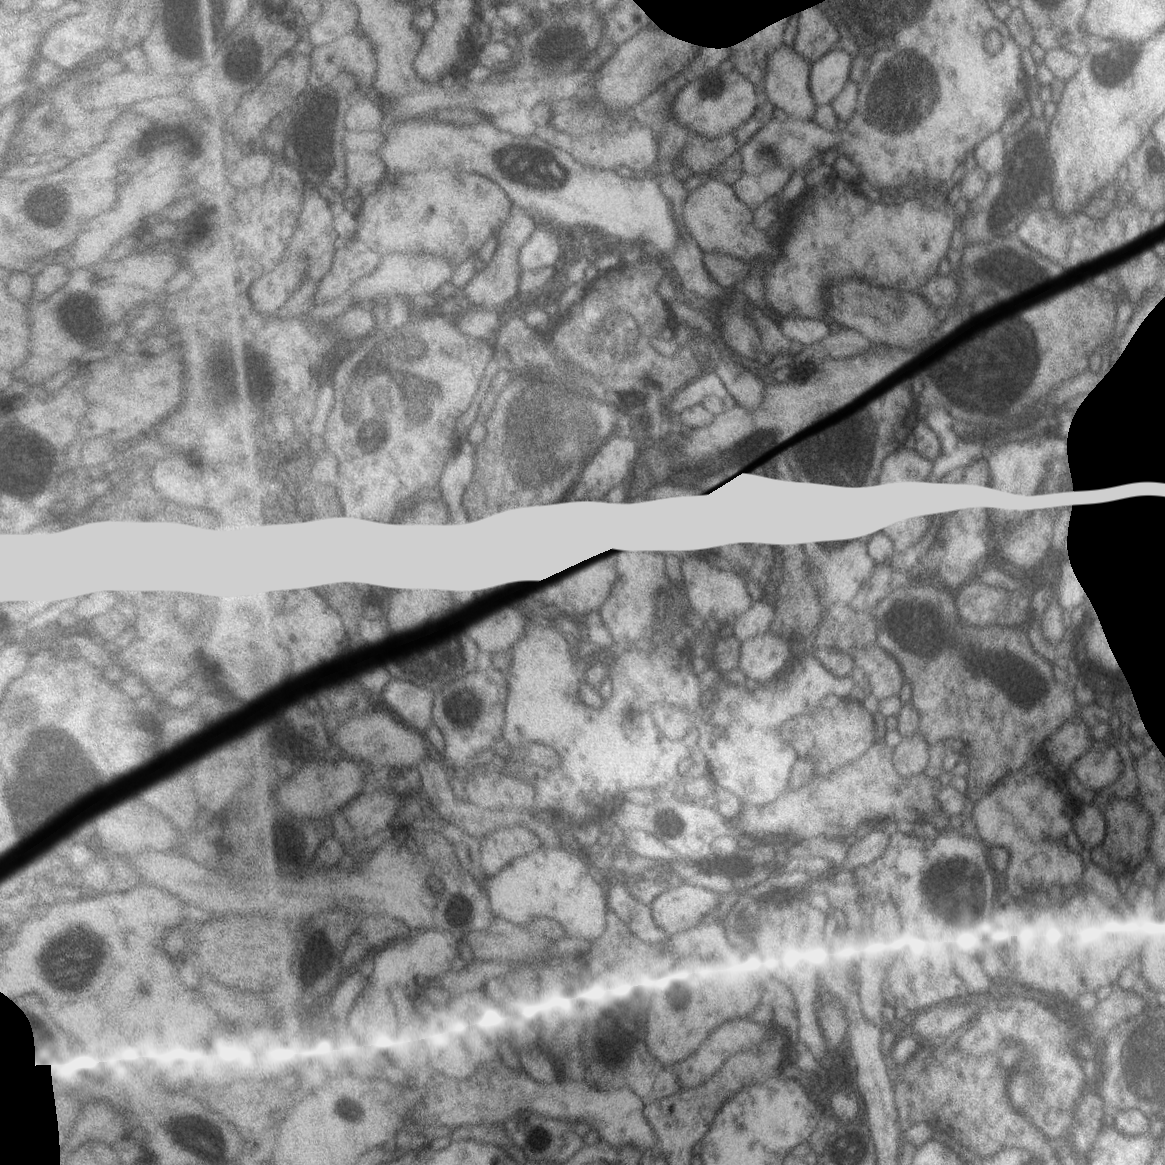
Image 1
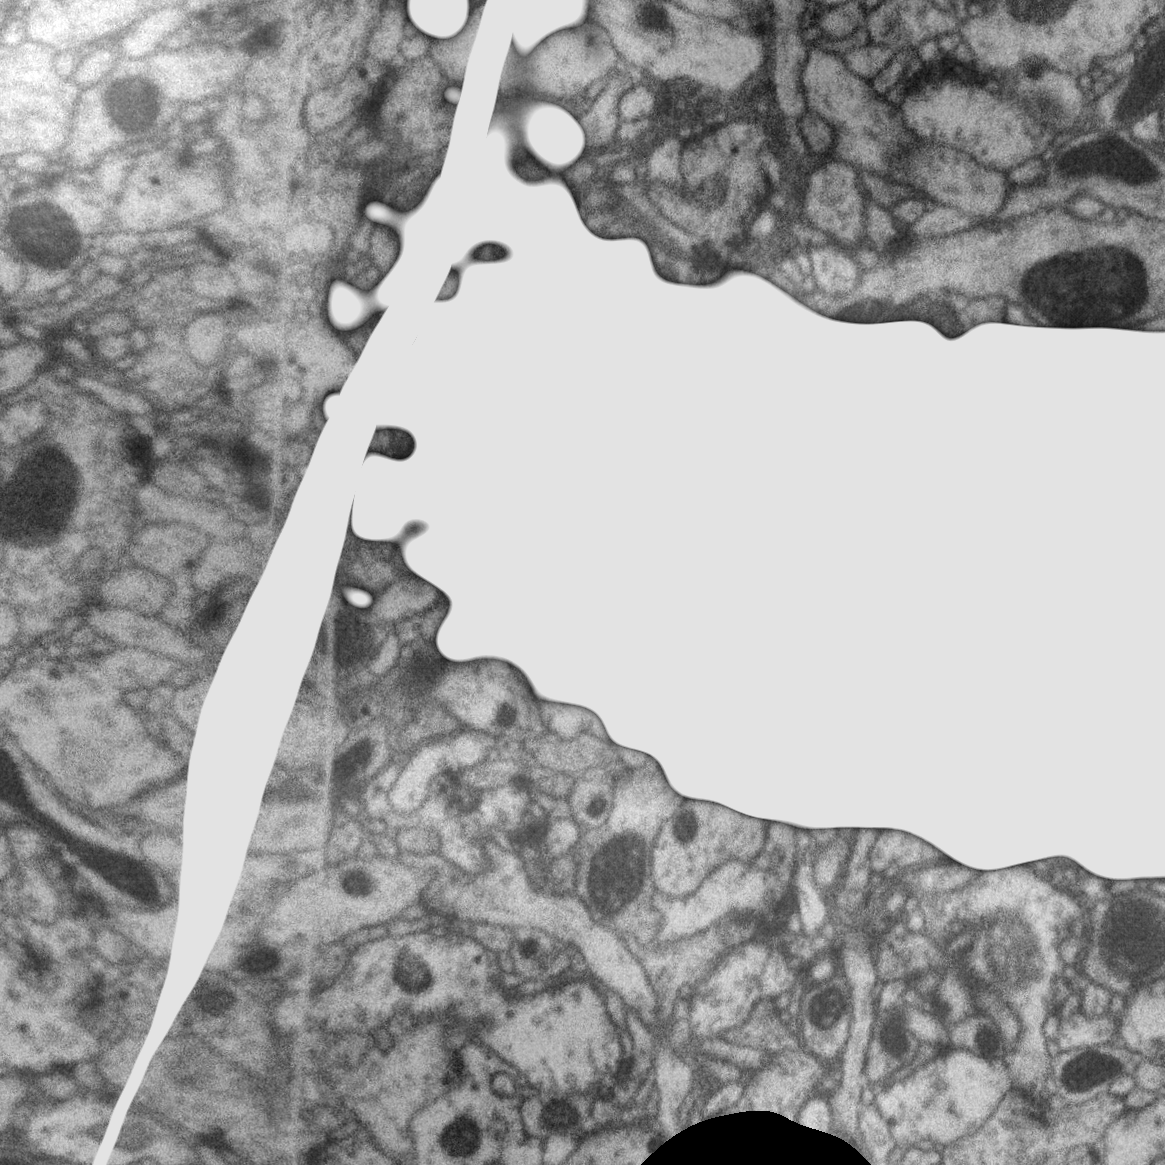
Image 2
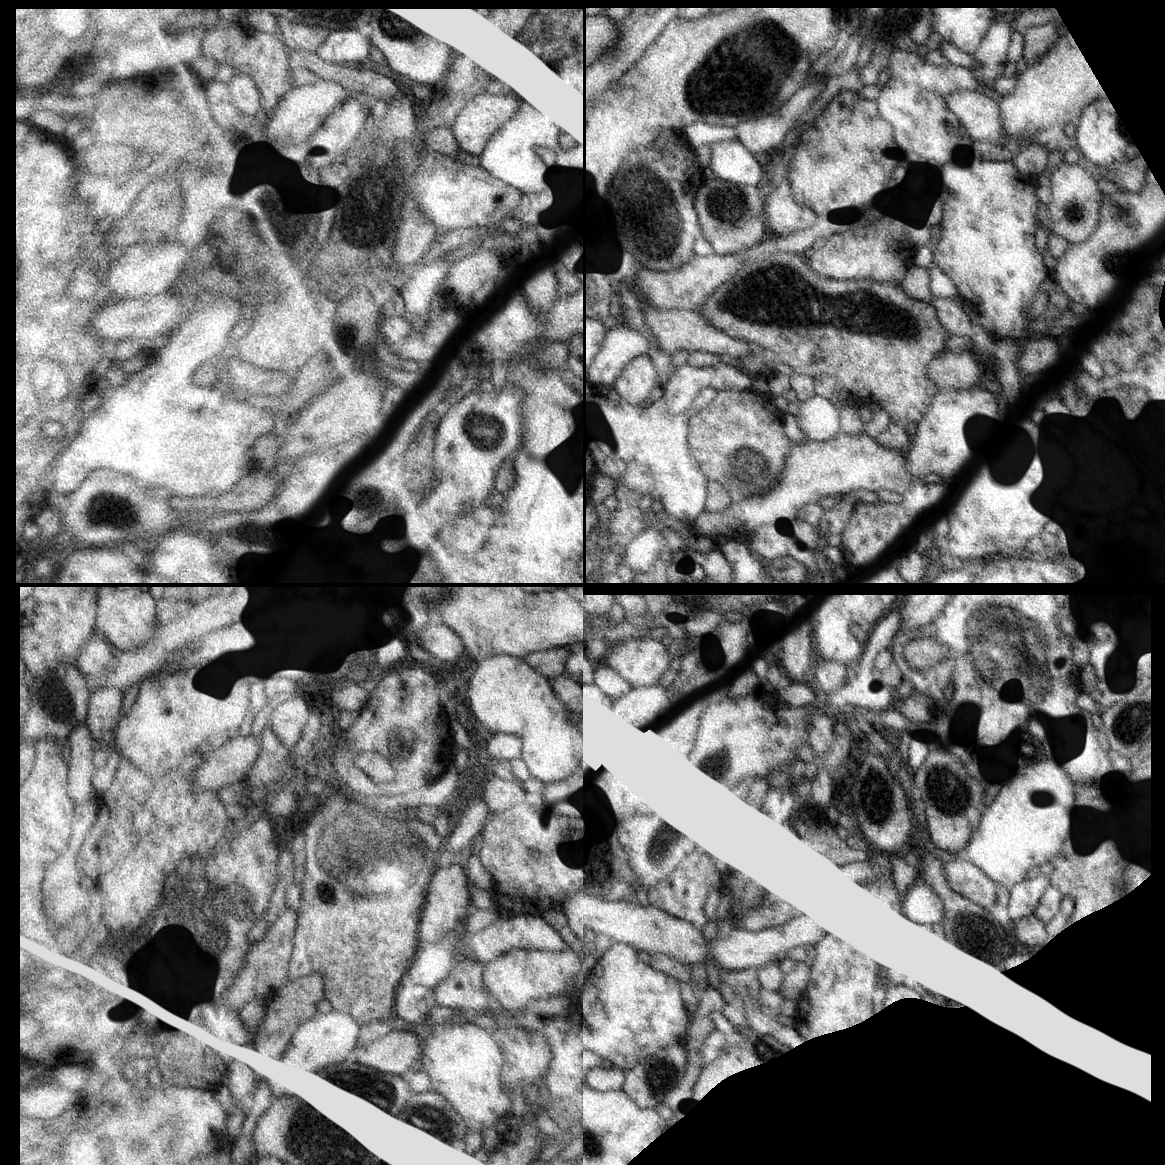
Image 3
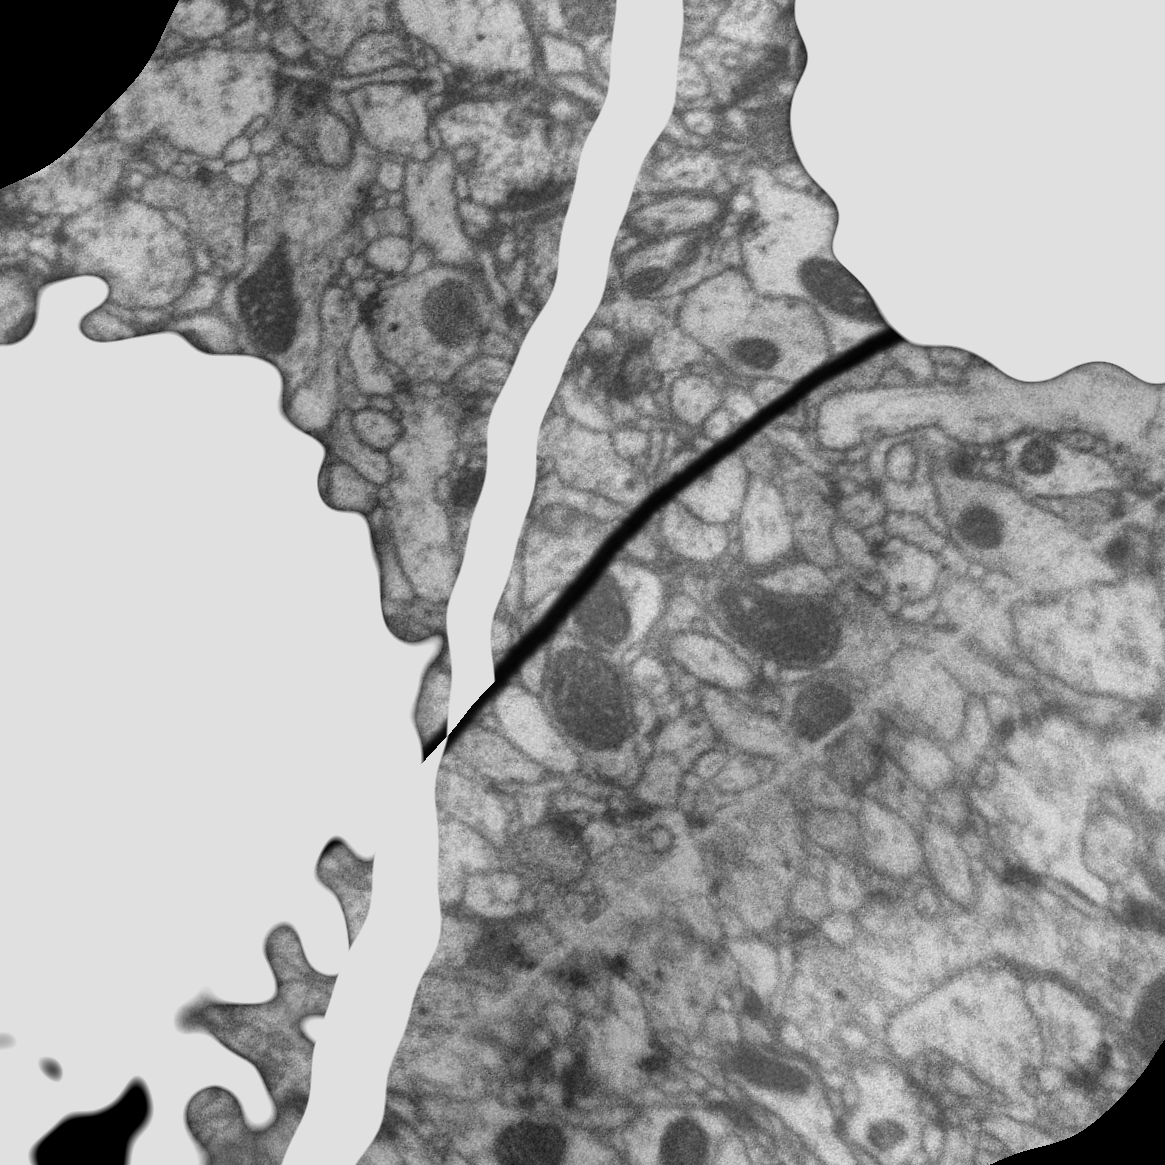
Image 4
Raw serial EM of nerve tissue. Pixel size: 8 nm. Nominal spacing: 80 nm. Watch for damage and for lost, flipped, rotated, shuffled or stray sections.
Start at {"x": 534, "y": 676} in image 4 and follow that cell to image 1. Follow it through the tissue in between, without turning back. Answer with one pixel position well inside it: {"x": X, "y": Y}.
{"x": 492, "y": 624}

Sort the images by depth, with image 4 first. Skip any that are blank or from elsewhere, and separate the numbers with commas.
4, 3, 2, 1

